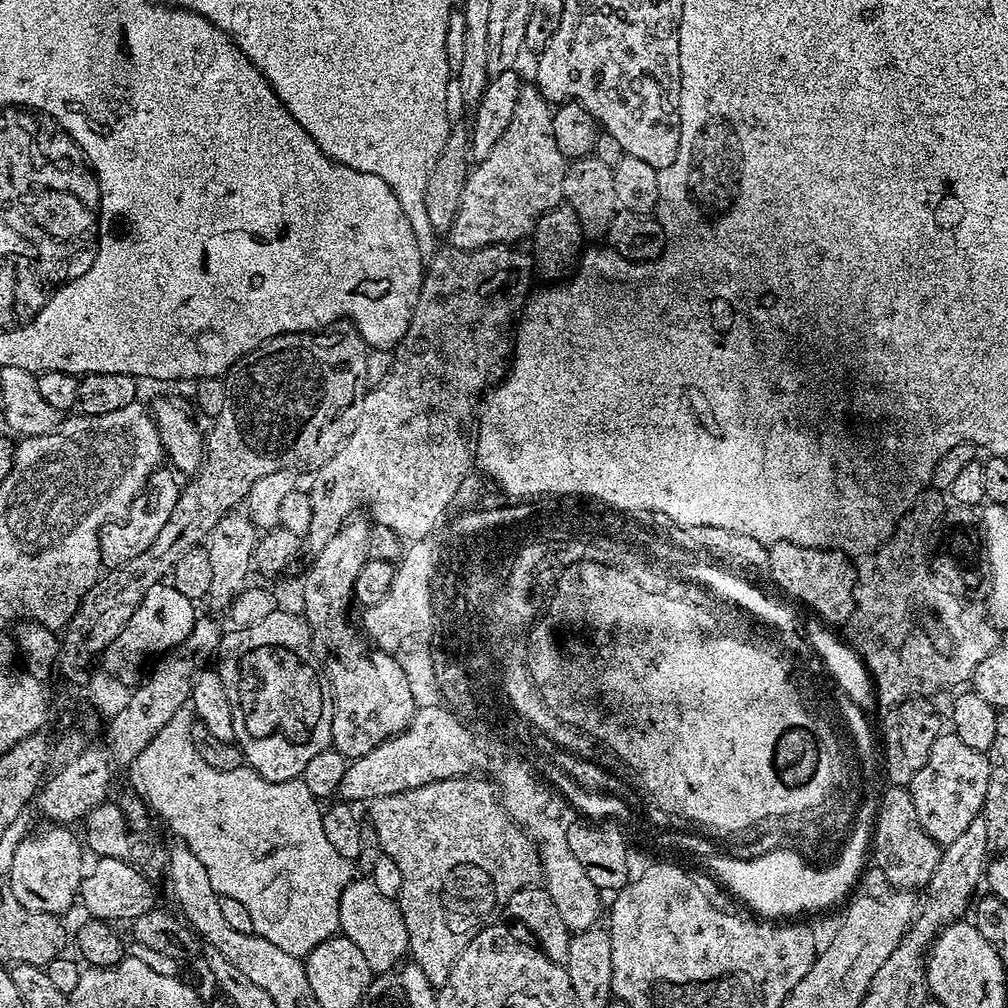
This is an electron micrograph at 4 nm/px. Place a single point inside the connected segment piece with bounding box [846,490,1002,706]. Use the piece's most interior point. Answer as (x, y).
(916, 639)

